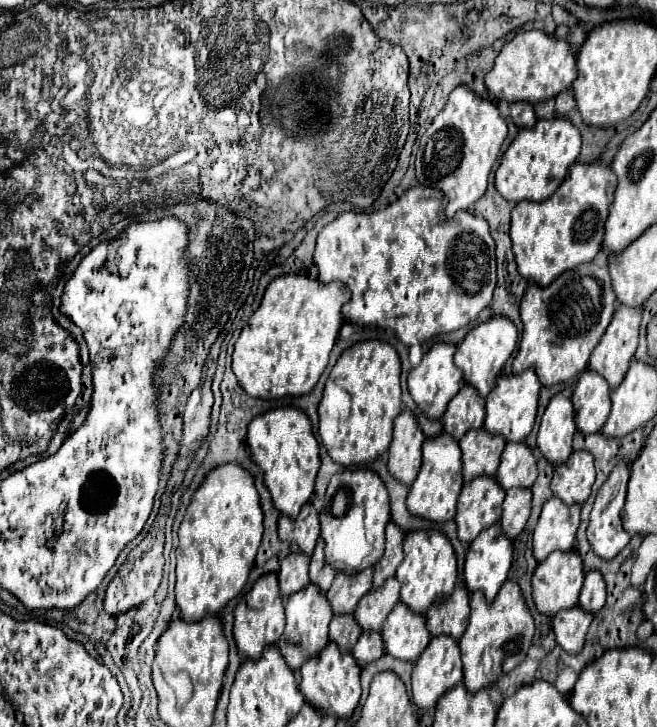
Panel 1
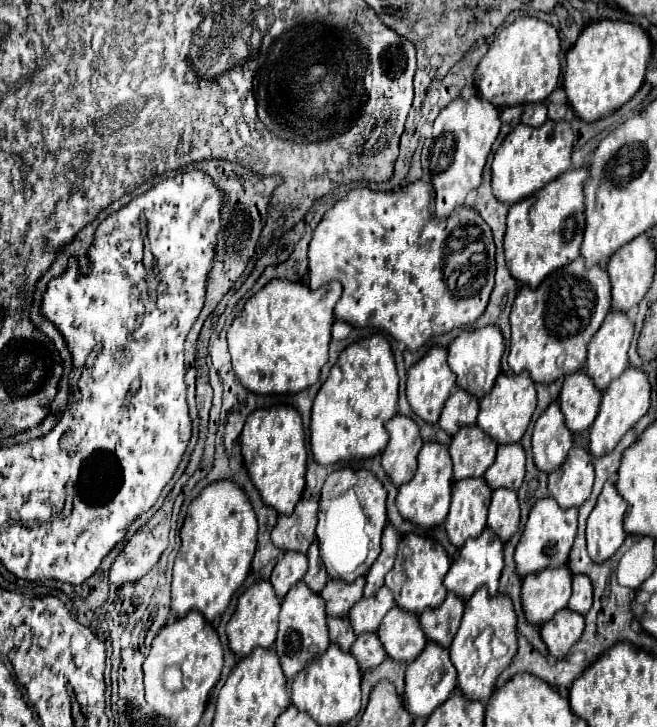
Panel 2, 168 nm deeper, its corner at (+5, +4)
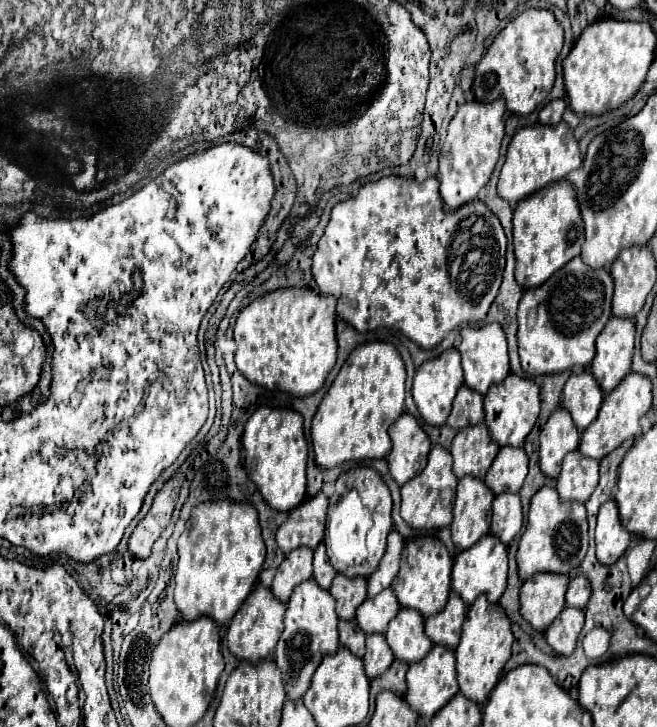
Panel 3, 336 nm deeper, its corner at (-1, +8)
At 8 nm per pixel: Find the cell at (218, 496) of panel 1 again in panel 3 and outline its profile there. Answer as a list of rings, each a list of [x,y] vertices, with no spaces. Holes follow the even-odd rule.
[[[232,499],[200,503],[192,511],[190,527],[178,539],[178,555],[174,599],[182,619],[206,615],[218,625],[226,623],[254,589],[266,557],[256,509],[248,501]]]

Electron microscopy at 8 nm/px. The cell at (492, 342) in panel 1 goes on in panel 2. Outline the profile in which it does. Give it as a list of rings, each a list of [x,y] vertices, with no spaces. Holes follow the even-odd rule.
[[[488,325],[474,331],[462,331],[448,347],[448,365],[458,377],[458,387],[468,391],[476,399],[482,399],[494,387],[494,381],[500,375],[502,355],[504,355],[504,337],[496,325]]]

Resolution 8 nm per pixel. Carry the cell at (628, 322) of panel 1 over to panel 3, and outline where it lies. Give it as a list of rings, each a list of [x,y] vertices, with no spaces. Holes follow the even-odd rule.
[[[612,315],[596,339],[596,357],[592,361],[592,375],[604,393],[610,393],[630,373],[632,351],[634,321]]]

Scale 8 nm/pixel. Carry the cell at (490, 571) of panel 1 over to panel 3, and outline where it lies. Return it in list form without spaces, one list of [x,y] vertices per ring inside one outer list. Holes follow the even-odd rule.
[[[490,533],[456,557],[452,569],[452,591],[460,593],[460,597],[468,605],[482,593],[486,593],[492,603],[498,603],[506,589],[506,573],[508,573],[508,549],[502,541],[498,541],[496,535]]]

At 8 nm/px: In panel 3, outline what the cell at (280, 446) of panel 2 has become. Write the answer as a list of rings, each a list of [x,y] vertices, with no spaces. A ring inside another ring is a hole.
[[[260,407],[256,413],[248,419],[248,425],[244,427],[242,435],[242,447],[244,447],[244,469],[248,477],[256,483],[258,491],[262,493],[264,501],[272,505],[278,511],[292,511],[306,499],[306,461],[308,461],[308,443],[304,439],[302,429],[302,415],[294,409],[272,409],[272,407]]]

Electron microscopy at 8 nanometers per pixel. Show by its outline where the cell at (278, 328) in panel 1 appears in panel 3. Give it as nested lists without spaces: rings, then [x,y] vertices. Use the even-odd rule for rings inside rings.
[[[276,289],[258,299],[254,299],[248,307],[244,307],[234,325],[234,339],[238,343],[236,365],[238,371],[252,381],[254,385],[266,389],[278,389],[290,395],[312,395],[322,385],[326,375],[336,363],[336,297],[322,297],[308,289]]]

